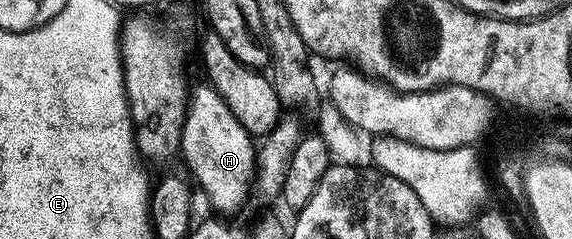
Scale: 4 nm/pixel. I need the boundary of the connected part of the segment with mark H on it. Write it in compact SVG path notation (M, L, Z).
M204 82L190 89L187 102L187 113L183 123L183 133L179 143L179 152L185 163L191 167L191 172L195 175L194 183L203 187L203 192L207 195L207 200L216 208L216 213L231 214L243 204L243 199L253 192L253 181L255 180L255 157L257 155L257 144L250 132L237 122L233 116L233 110L225 104L225 98L221 96L214 85L210 82Z

